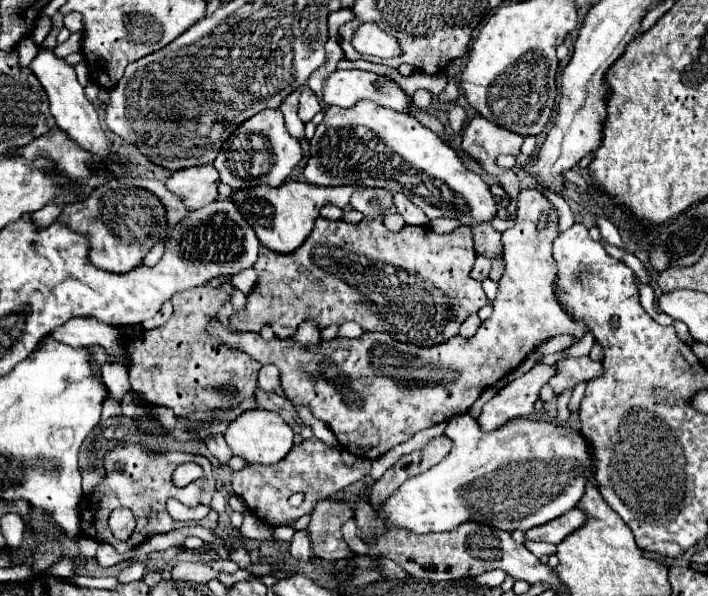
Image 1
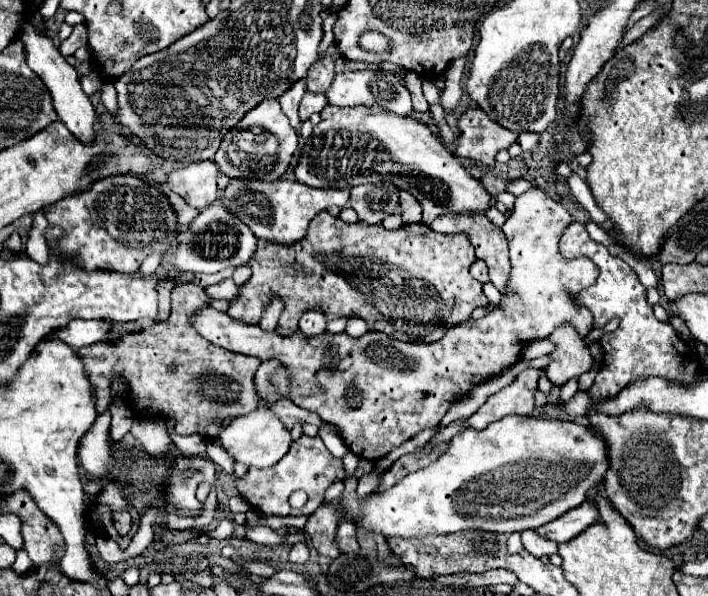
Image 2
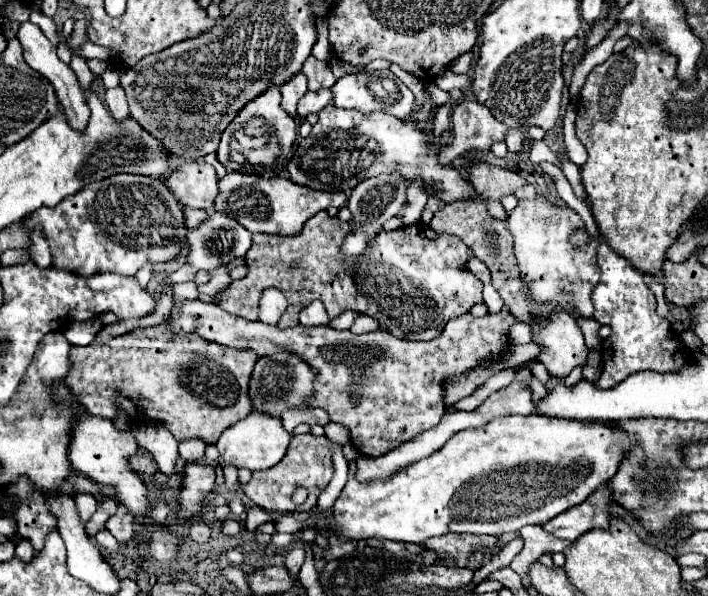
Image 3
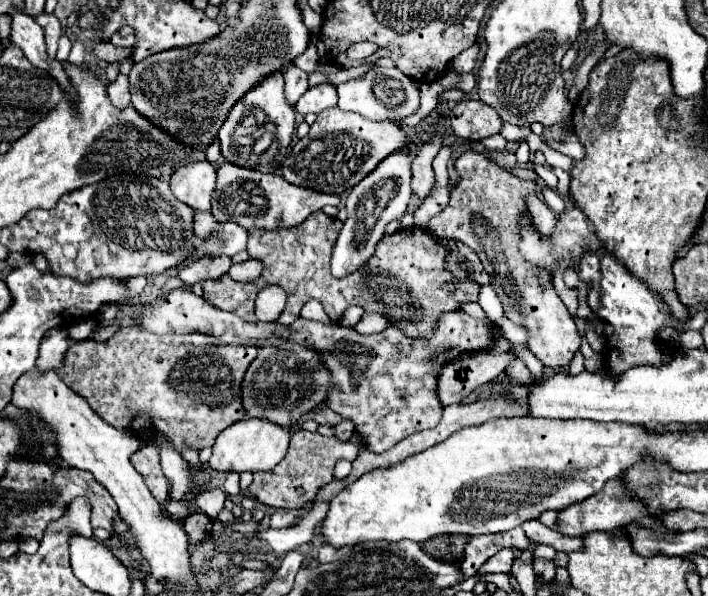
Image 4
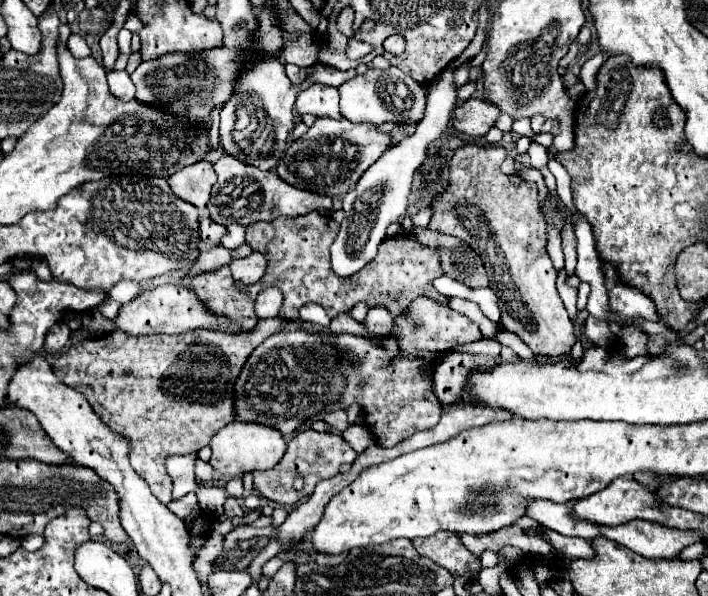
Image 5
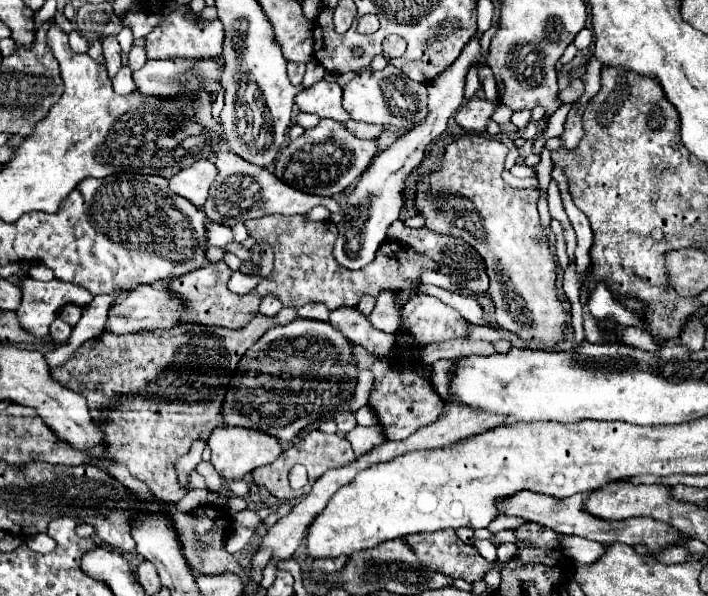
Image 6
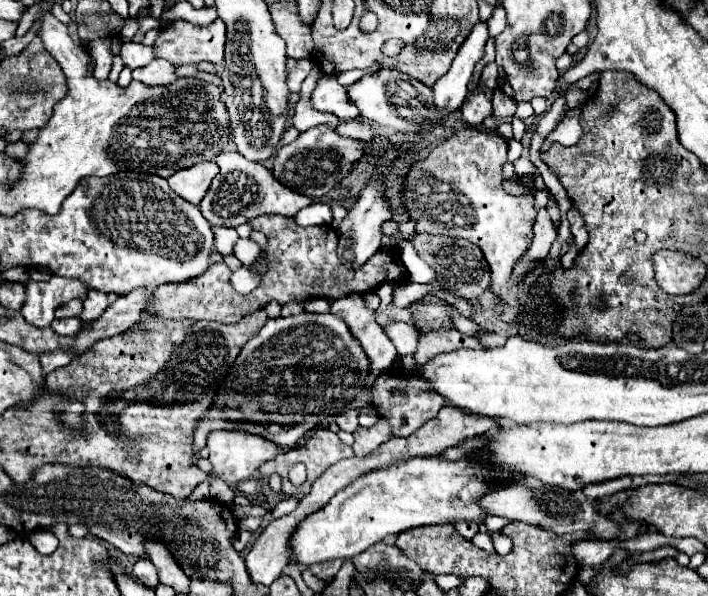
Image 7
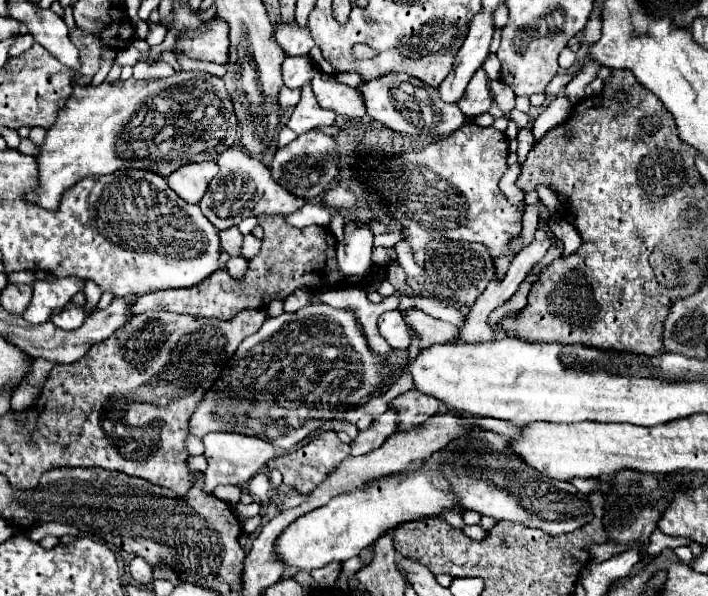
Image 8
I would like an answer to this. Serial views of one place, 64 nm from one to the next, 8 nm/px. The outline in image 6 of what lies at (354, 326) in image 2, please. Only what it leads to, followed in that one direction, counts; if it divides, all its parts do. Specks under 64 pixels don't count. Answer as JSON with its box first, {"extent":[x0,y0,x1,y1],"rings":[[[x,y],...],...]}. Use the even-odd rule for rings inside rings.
{"extent":[368,292,400,334],"rings":[[[382,292],[376,300],[376,306],[372,310],[372,314],[368,316],[370,324],[382,332],[394,334],[396,332],[396,324],[400,324],[400,314],[392,302],[392,294],[390,292]]]}

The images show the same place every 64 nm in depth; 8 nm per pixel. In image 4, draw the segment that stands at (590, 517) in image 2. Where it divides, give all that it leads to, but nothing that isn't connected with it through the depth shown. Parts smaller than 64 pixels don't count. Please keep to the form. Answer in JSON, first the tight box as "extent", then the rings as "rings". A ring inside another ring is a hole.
{"extent":[556,480,650,538],"rings":[[[608,480],[608,484],[604,484],[604,488],[596,494],[596,496],[590,496],[588,500],[580,502],[580,504],[572,504],[568,506],[564,512],[558,514],[556,518],[556,532],[564,534],[564,536],[572,536],[572,538],[580,538],[588,532],[594,532],[594,530],[614,530],[618,526],[626,526],[634,520],[642,520],[644,516],[650,516],[648,508],[638,502],[638,500],[628,500],[628,490],[626,486],[622,484],[622,480]]]}

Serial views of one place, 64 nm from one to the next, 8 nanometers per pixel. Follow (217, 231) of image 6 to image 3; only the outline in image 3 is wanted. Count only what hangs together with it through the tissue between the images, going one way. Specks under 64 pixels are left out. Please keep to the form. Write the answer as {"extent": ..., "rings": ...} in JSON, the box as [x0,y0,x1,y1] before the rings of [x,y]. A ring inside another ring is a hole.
{"extent":[182,206,208,228],"rings":[[[182,206],[182,208],[184,208],[184,226],[186,228],[196,228],[196,224],[200,224],[200,220],[204,220],[204,216],[208,216],[208,212],[204,212],[204,210],[194,210],[188,206]]]}

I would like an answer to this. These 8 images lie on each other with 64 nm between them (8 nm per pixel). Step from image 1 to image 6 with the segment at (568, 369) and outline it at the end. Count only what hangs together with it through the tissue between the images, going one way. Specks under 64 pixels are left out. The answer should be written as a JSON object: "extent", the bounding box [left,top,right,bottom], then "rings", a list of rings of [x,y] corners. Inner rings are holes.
{"extent":[416,134,568,350],"rings":[[[466,134],[462,138],[458,138],[458,142],[452,142],[442,158],[442,166],[438,172],[430,174],[430,176],[422,176],[420,182],[418,182],[418,188],[416,188],[416,208],[420,210],[420,214],[424,214],[426,218],[426,228],[430,228],[432,232],[440,232],[440,234],[448,234],[448,236],[456,236],[456,238],[464,238],[470,246],[474,246],[478,250],[478,254],[484,258],[486,262],[486,272],[490,276],[490,296],[496,304],[496,322],[504,328],[504,330],[510,330],[514,334],[518,334],[524,342],[528,342],[528,348],[538,348],[538,350],[544,350],[544,348],[554,348],[558,344],[564,342],[566,338],[566,330],[568,330],[568,322],[566,322],[566,310],[560,302],[560,296],[556,294],[556,262],[554,262],[554,256],[550,252],[550,246],[548,246],[548,236],[546,232],[542,230],[540,226],[540,216],[538,216],[538,210],[536,210],[536,200],[538,200],[538,192],[528,192],[528,190],[516,190],[512,186],[508,186],[504,180],[502,180],[502,164],[504,164],[504,158],[508,154],[508,148],[506,144],[502,144],[500,140],[492,140],[492,138],[486,138],[482,134]]]}

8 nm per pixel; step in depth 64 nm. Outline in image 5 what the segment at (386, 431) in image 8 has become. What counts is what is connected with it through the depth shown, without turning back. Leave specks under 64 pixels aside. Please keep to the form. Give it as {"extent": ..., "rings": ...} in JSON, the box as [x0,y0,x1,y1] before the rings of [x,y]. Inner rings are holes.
{"extent":[342,424,372,454],"rings":[[[354,424],[350,426],[348,430],[342,432],[342,438],[360,454],[364,452],[364,448],[368,448],[372,444],[372,436],[368,436],[368,428],[360,426],[360,424]]]}

